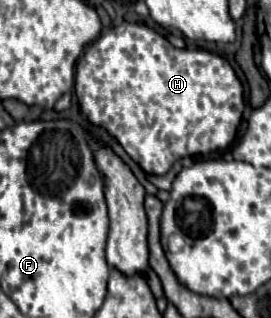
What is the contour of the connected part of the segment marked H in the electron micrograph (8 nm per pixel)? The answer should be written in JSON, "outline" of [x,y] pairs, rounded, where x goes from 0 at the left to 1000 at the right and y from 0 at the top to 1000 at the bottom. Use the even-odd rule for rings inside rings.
{"outline":[[[454,69],[365,113],[284,189],[277,296],[292,333],[343,396],[380,396],[535,547],[601,553],[683,491],[823,478],[867,440],[897,365],[897,270],[852,201],[771,157],[690,157],[631,145],[594,107],[535,75]]]}

